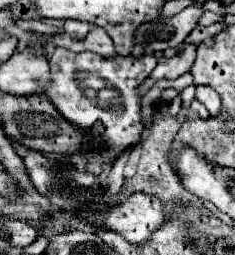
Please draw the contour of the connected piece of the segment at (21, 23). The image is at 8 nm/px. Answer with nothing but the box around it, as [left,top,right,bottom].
[16,19,61,36]

